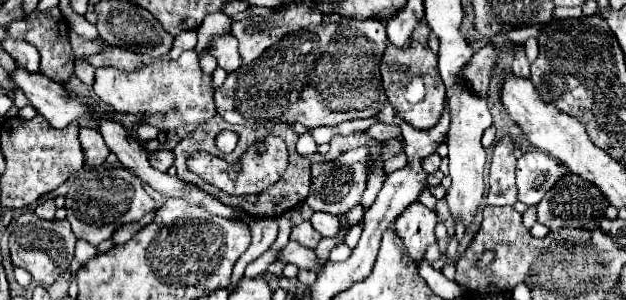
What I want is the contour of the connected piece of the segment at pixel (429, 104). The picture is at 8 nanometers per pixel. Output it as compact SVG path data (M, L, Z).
M419 23L411 43L403 47L403 51L387 45L381 61L381 77L383 77L383 87L389 103L395 107L395 111L401 115L403 121L411 123L417 129L435 127L445 109L443 81L439 79L439 73L437 73L437 53L431 51L427 45L429 33L431 29L427 27L427 23Z

